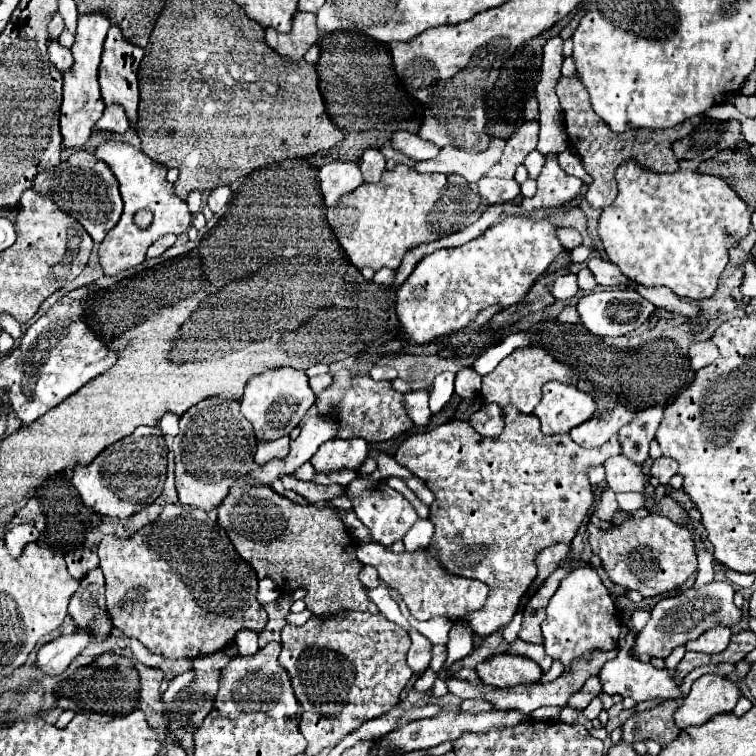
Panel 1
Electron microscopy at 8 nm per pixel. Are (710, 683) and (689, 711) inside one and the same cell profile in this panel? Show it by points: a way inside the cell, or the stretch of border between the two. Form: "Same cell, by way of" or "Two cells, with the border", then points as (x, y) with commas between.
Same cell, by way of (706, 701)

